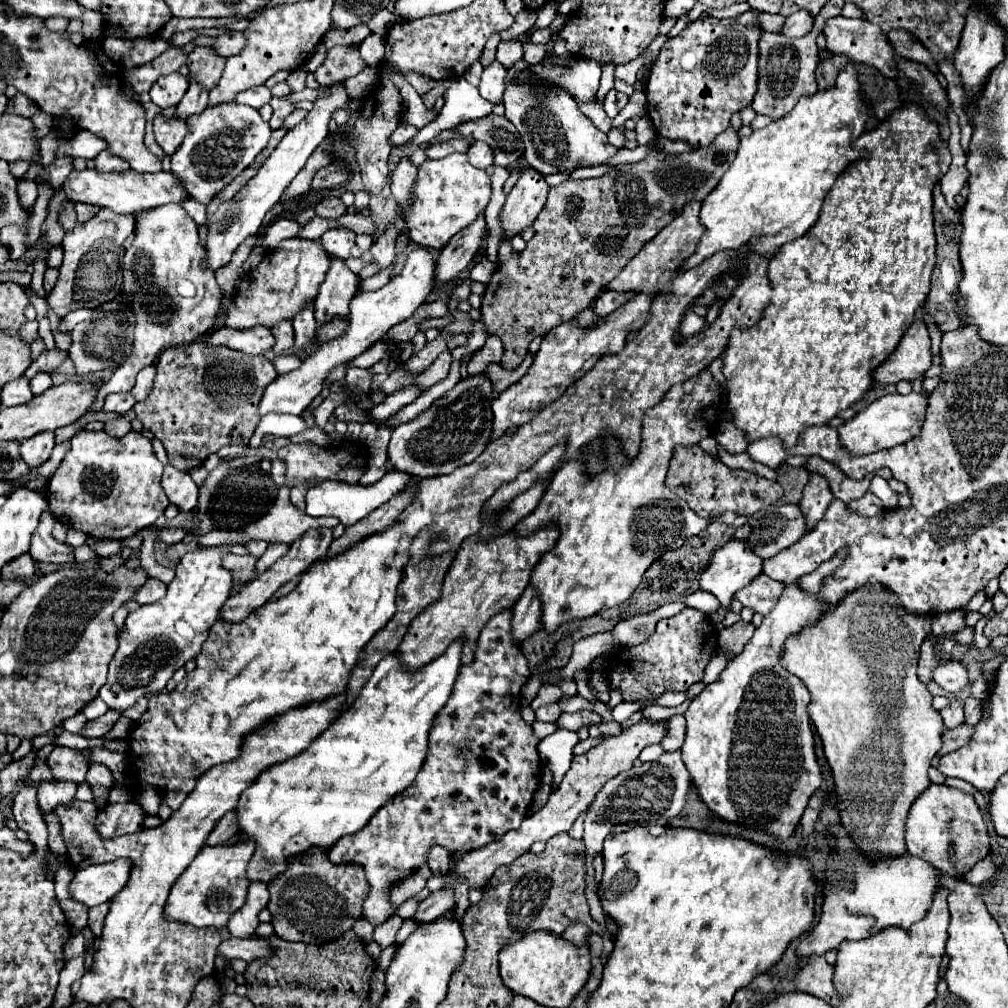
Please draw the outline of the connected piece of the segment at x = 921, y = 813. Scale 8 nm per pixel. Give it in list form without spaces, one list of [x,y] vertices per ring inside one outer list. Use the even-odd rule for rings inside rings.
[[[930,784],[928,790],[924,790],[924,794],[920,794],[912,808],[908,810],[908,818],[906,818],[906,848],[910,854],[916,854],[920,858],[924,858],[926,862],[930,862],[934,868],[938,868],[942,874],[954,876],[954,878],[962,878],[976,862],[984,860],[990,852],[990,838],[986,832],[986,824],[982,818],[982,812],[978,808],[978,804],[974,802],[972,794],[966,794],[962,790],[956,788],[948,788],[944,784]]]

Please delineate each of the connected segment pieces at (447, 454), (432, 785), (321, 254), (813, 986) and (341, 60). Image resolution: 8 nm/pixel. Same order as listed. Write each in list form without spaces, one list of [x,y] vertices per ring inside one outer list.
[[[486,374],[460,380],[418,418],[396,426],[388,444],[388,460],[396,470],[418,478],[450,474],[454,468],[476,460],[492,436],[492,382]]]
[[[504,610],[482,630],[474,662],[460,668],[452,696],[440,710],[440,716],[436,716],[436,728],[432,728],[432,736],[428,736],[428,760],[424,760],[412,786],[400,792],[388,806],[382,806],[368,822],[368,828],[340,838],[328,852],[332,864],[360,864],[364,868],[370,892],[362,904],[362,918],[372,926],[380,926],[396,914],[390,902],[390,888],[426,864],[432,846],[438,844],[450,852],[468,852],[500,840],[506,832],[520,828],[534,792],[540,786],[542,762],[536,748],[540,740],[532,726],[522,720],[518,706],[520,688],[530,678],[530,670],[524,654],[512,642],[510,624],[512,610]]]
[[[284,240],[280,248],[268,254],[260,262],[256,272],[250,272],[250,276],[242,282],[236,300],[224,314],[224,326],[234,330],[248,330],[254,326],[272,328],[282,320],[292,320],[292,316],[296,316],[296,312],[300,312],[300,308],[304,308],[308,300],[316,298],[316,292],[324,282],[328,268],[330,260],[318,240]]]
[[[810,956],[808,964],[804,968],[800,968],[794,976],[796,990],[814,994],[814,996],[822,998],[824,1002],[828,1002],[830,1006],[838,1006],[840,996],[834,990],[832,974],[834,974],[834,968],[824,960],[824,956]]]
[[[336,46],[328,52],[326,62],[314,72],[314,78],[320,86],[332,84],[336,80],[346,80],[350,76],[360,74],[368,64],[362,60],[356,48]]]

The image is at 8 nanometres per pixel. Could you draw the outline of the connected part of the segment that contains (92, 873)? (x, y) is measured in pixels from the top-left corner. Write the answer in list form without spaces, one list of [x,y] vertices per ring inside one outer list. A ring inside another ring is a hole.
[[[126,858],[76,870],[70,882],[70,896],[88,908],[108,902],[128,882],[128,870],[130,862]]]

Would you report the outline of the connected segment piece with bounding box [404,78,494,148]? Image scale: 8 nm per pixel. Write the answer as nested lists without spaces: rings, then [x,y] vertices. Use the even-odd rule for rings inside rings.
[[[464,78],[450,80],[444,90],[444,106],[436,120],[419,130],[414,140],[404,144],[404,148],[429,143],[444,130],[452,130],[468,120],[484,118],[492,112],[492,108],[494,106],[480,96],[478,88],[468,84]]]

